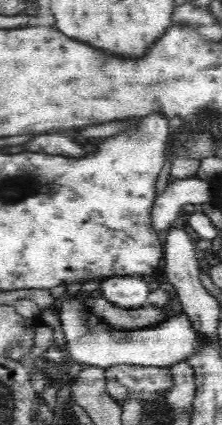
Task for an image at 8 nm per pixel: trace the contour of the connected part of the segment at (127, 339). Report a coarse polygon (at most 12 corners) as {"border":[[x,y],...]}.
{"border":[[61,304],[61,362],[30,368],[41,394],[72,363],[171,367],[204,346],[183,313],[142,331]]}

